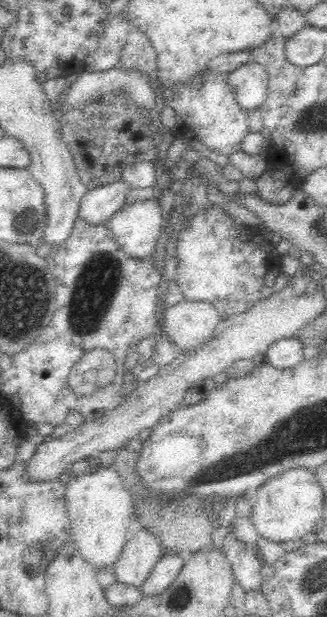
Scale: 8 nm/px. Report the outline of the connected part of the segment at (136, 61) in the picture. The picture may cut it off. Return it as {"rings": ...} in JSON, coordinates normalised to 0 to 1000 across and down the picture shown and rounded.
{"rings":[[[407,41],[391,57],[388,76],[370,89],[370,107],[425,109],[425,113],[462,120],[468,128],[486,118],[477,112],[483,102],[480,83],[468,78],[468,70],[456,58],[428,45],[425,41]]]}

